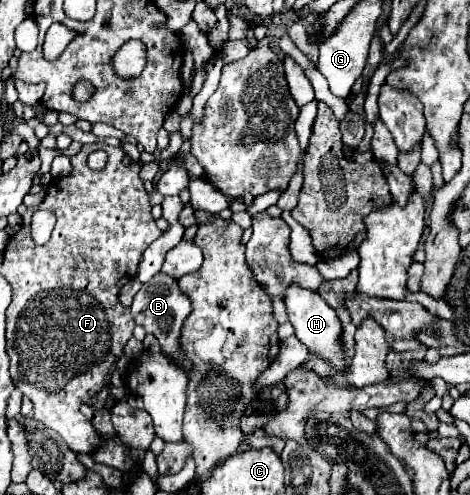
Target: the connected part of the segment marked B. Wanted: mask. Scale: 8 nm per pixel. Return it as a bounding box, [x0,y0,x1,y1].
[131,275,191,369]

